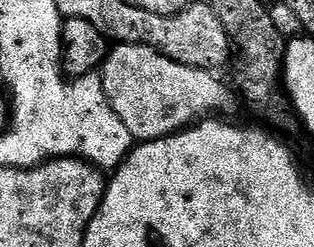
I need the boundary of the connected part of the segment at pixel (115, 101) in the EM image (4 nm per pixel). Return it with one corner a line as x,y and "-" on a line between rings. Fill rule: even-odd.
134,45
113,46
109,50
108,58
102,64
104,92
110,101
110,109
118,113
122,125
130,129
133,140
136,141
161,139
167,135
175,135
177,131
193,126
201,117
220,113
220,110
228,103
228,91
214,76
212,71
187,67
178,61
170,61
170,57
160,55
154,49

